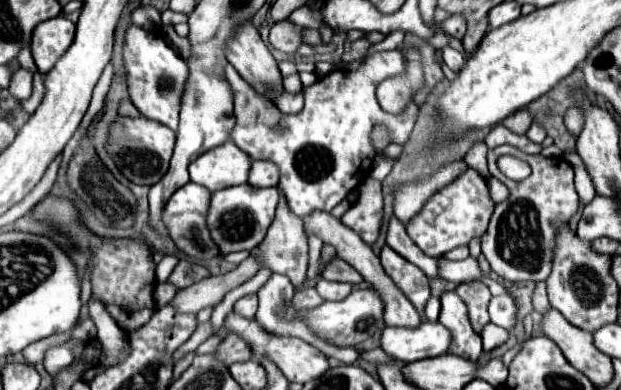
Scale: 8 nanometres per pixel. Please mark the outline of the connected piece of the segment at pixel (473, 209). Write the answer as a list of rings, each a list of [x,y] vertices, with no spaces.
[[[468,168],[454,182],[450,182],[448,186],[444,186],[442,190],[428,198],[422,210],[408,222],[406,232],[424,254],[438,258],[450,252],[452,248],[468,244],[472,238],[482,236],[488,228],[494,206],[496,204],[490,198],[486,180],[476,170]]]

